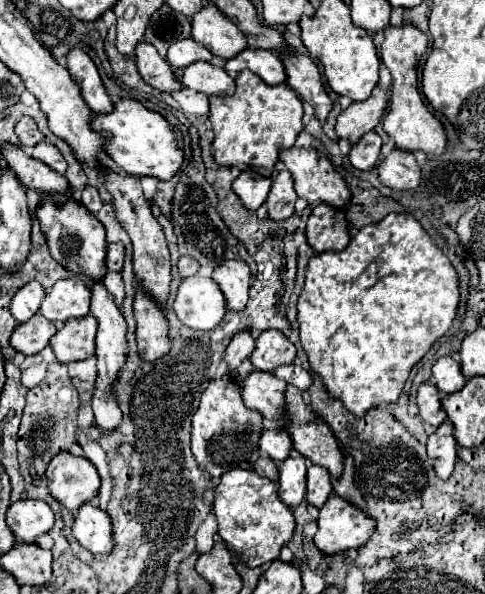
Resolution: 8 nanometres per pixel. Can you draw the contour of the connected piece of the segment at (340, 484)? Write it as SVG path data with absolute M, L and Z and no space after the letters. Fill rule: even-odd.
M346 454L346 460L344 460L344 474L342 474L342 478L334 480L334 492L338 496L342 496L346 502L350 502L352 506L364 508L364 498L358 492L356 482L354 482L354 460L348 454Z

